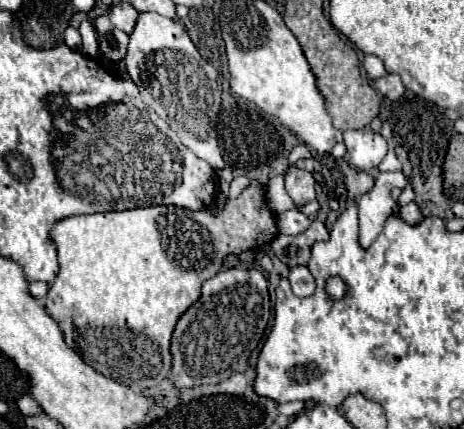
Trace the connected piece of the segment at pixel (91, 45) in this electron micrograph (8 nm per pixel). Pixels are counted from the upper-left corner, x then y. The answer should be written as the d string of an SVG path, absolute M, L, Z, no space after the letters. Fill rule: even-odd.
M83 20L81 26L79 26L79 32L81 32L81 36L83 36L83 52L85 52L87 56L95 58L99 46L97 46L97 34L95 34L93 24L91 24L89 20Z

